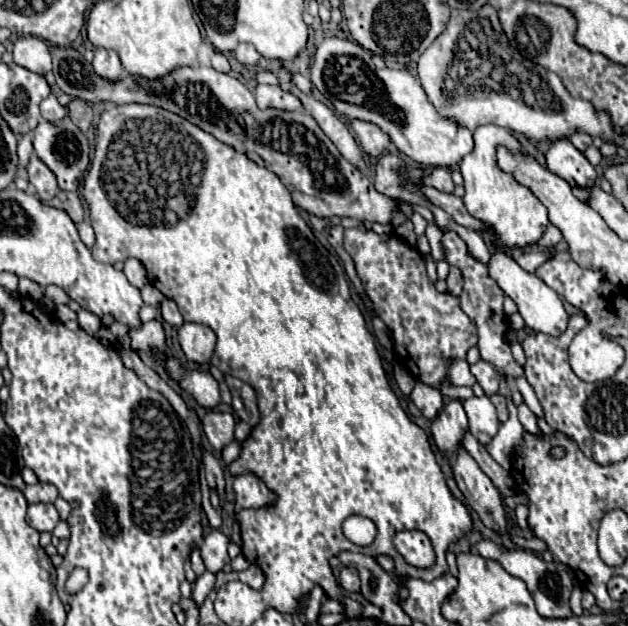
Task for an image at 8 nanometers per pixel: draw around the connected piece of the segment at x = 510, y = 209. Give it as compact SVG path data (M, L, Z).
M485 125L475 129L473 139L475 139L473 153L469 153L459 163L465 179L463 203L467 211L487 227L487 231L493 237L493 245L497 249L515 249L515 247L523 249L527 245L537 245L545 233L545 225L551 225L547 209L527 187L519 185L511 175L505 175L495 165L495 147L505 145L511 151L521 151L519 141L511 135L511 131L497 125Z

